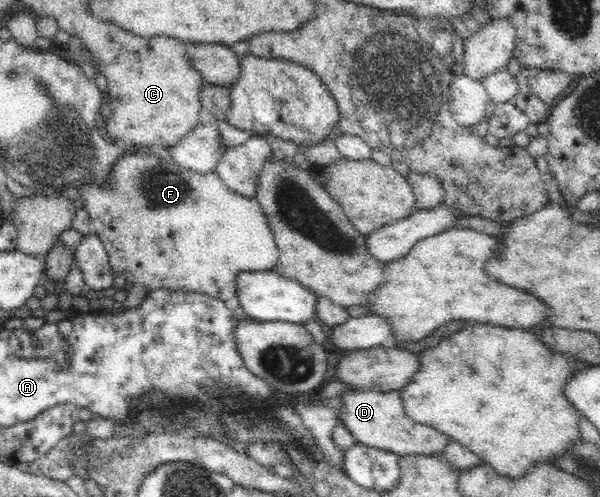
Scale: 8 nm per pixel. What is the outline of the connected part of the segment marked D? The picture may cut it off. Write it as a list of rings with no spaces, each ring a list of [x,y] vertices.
[[[349,388],[340,400],[343,400],[343,410],[336,414],[337,421],[347,427],[359,444],[386,450],[402,457],[411,454],[429,456],[441,453],[451,441],[448,436],[430,425],[419,424],[407,417],[400,391],[375,392]]]

